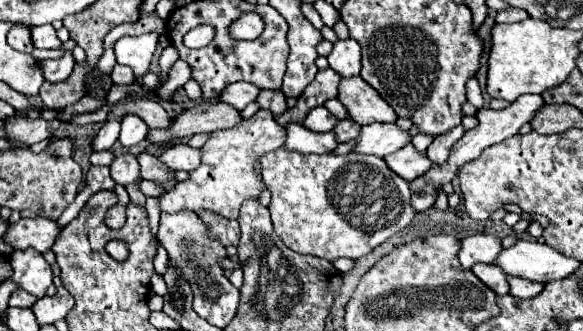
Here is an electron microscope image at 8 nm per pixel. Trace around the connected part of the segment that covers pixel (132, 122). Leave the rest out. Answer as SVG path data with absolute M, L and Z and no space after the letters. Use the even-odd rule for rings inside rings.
M127 114L123 116L121 120L121 134L119 134L119 142L125 146L125 148L131 148L139 142L143 142L147 138L147 124L135 116L135 114Z

